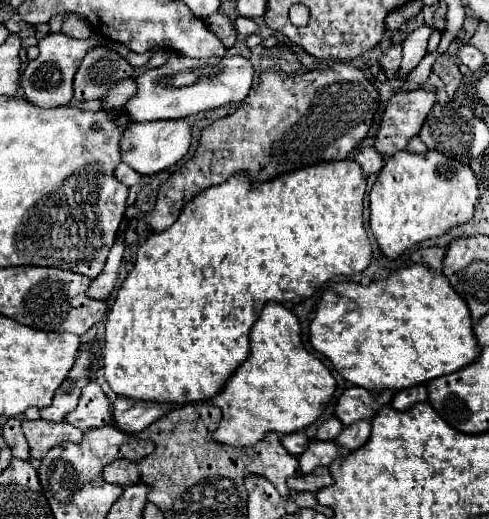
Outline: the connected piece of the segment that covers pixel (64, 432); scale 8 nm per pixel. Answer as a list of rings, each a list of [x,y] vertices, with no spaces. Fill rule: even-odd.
[[[37,419],[37,421],[23,421],[23,433],[29,441],[31,447],[31,457],[33,459],[41,459],[49,447],[53,445],[63,445],[67,441],[81,441],[83,431],[79,431],[77,427],[73,427],[67,421],[45,421],[45,419]]]

